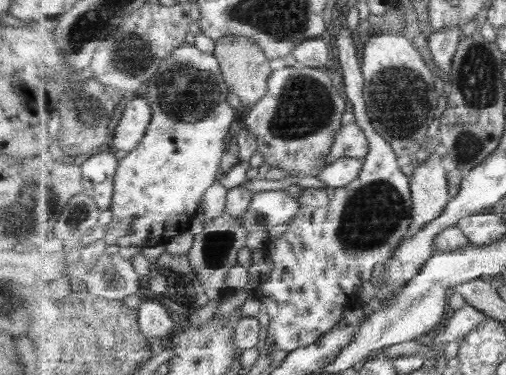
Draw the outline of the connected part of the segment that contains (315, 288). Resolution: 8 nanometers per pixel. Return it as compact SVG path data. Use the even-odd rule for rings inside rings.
M346 21L337 35L336 48L343 70L345 94L353 108L351 115L368 137L370 152L363 160L359 178L345 189L303 190L297 198L301 209L291 219L288 230L267 245L275 268L269 281L261 283L255 290L255 298L262 303L270 318L264 343L269 348L287 353L311 346L333 330L343 316L333 310L343 310L351 300L349 294L358 294L359 286L371 281L375 264L386 263L394 249L412 232L411 177L401 172L400 159L392 144L372 125L364 92L363 62L359 60L360 52ZM329 300L337 300L341 306L335 306L335 302L329 306Z

